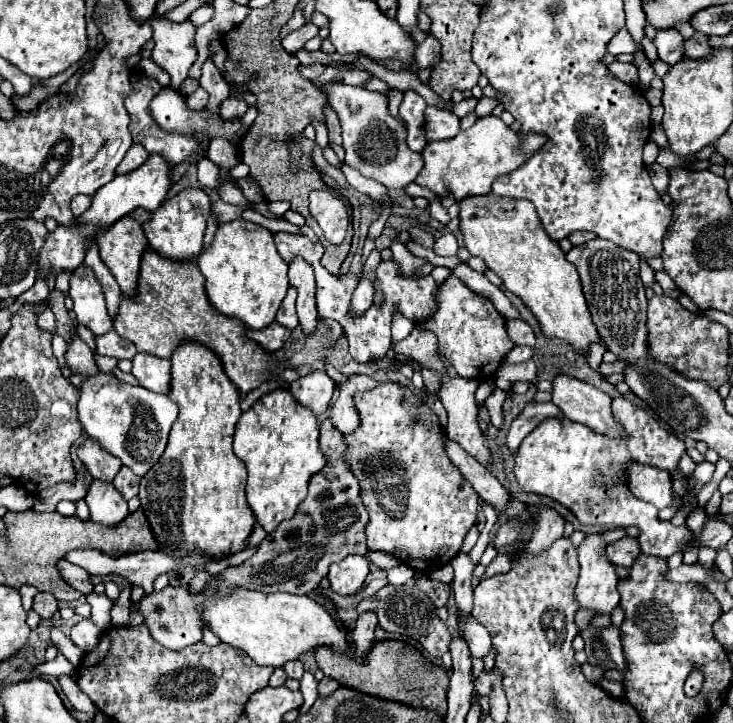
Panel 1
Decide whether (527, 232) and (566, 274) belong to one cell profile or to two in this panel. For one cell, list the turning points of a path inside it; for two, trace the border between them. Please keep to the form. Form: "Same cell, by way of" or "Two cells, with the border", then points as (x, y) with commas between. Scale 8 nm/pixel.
Same cell, by way of (537, 255)

